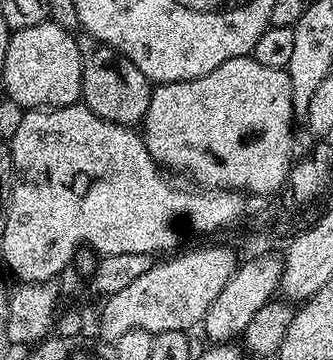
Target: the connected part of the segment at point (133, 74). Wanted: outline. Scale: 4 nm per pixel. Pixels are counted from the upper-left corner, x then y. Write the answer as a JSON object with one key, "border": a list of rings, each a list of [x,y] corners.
{"border":[[[103,45],[97,51],[87,52],[82,69],[80,94],[83,106],[88,107],[98,117],[123,127],[132,127],[144,122],[144,114],[150,109],[153,82],[122,55],[117,55],[112,47]]]}

